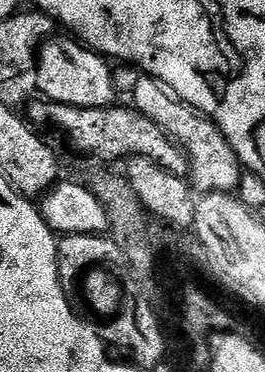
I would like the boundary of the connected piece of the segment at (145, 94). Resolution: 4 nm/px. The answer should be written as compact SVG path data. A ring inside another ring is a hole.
M142 76L131 91L133 109L143 112L143 116L155 120L169 138L185 149L189 158L189 176L194 191L206 194L233 194L238 189L243 167L235 156L235 148L227 144L227 136L213 123L212 118L200 114L194 106L189 106L176 94L165 89L155 78Z

